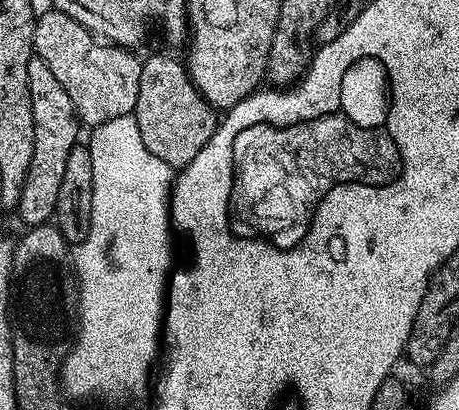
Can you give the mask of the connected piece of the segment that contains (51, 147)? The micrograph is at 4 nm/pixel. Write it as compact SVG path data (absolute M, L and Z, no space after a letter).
M38 55L28 62L28 90L32 94L34 149L32 164L28 166L28 178L24 178L24 190L20 190L16 215L23 220L23 225L33 226L53 221L56 202L60 198L60 186L64 183L64 165L68 162L68 154L72 154L79 143L80 121L74 113L72 98L68 98L64 86L56 82L52 70L48 70Z

